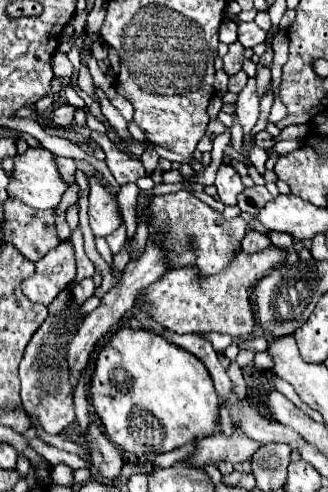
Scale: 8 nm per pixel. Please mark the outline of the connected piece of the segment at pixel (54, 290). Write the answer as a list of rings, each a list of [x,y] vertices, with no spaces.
[[[70,241],[60,243],[46,253],[38,263],[32,277],[24,279],[20,291],[32,301],[50,305],[60,291],[64,291],[76,279],[76,261]]]

